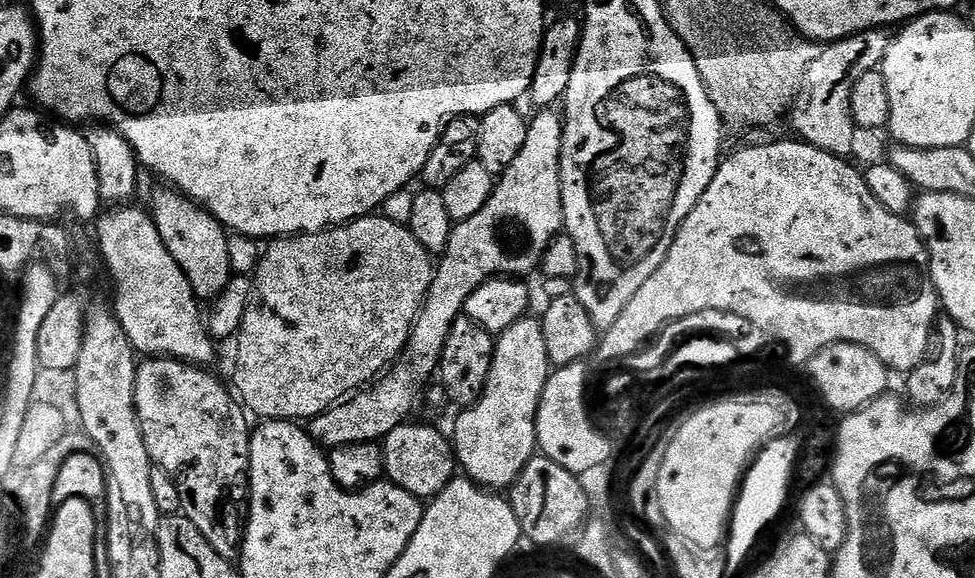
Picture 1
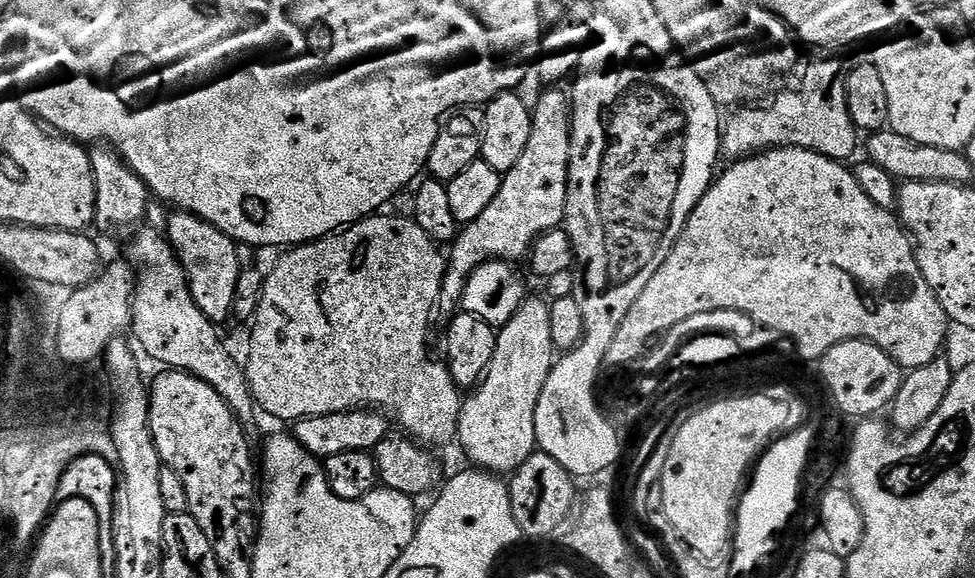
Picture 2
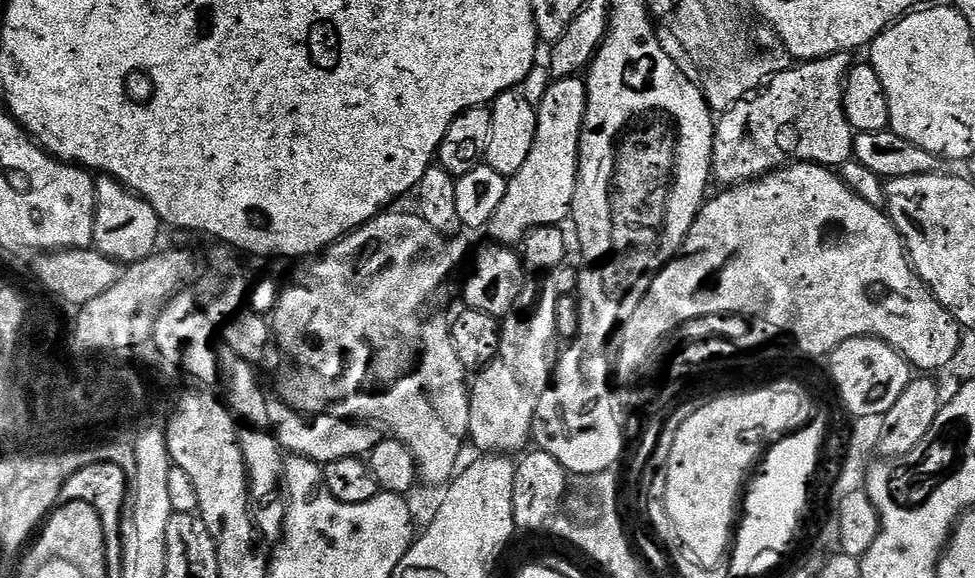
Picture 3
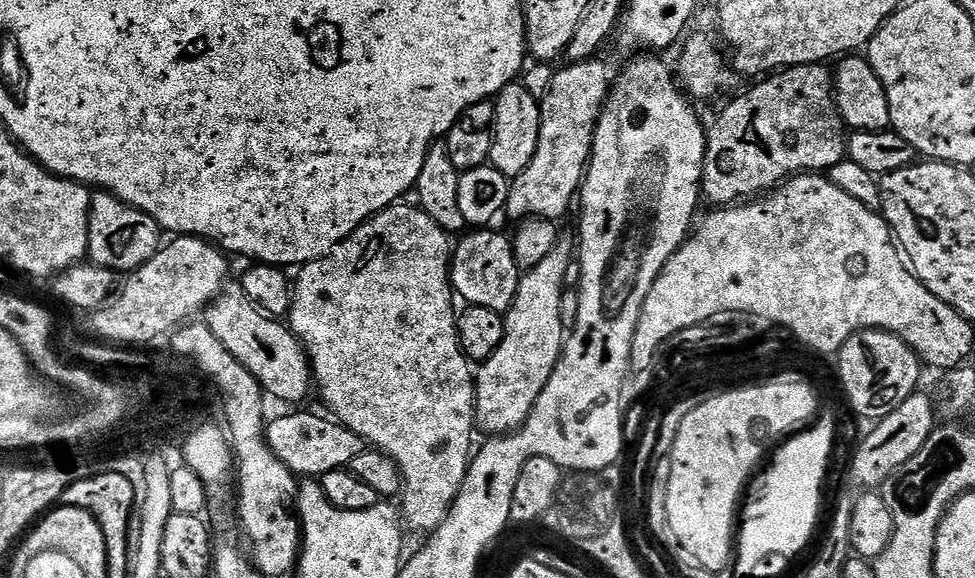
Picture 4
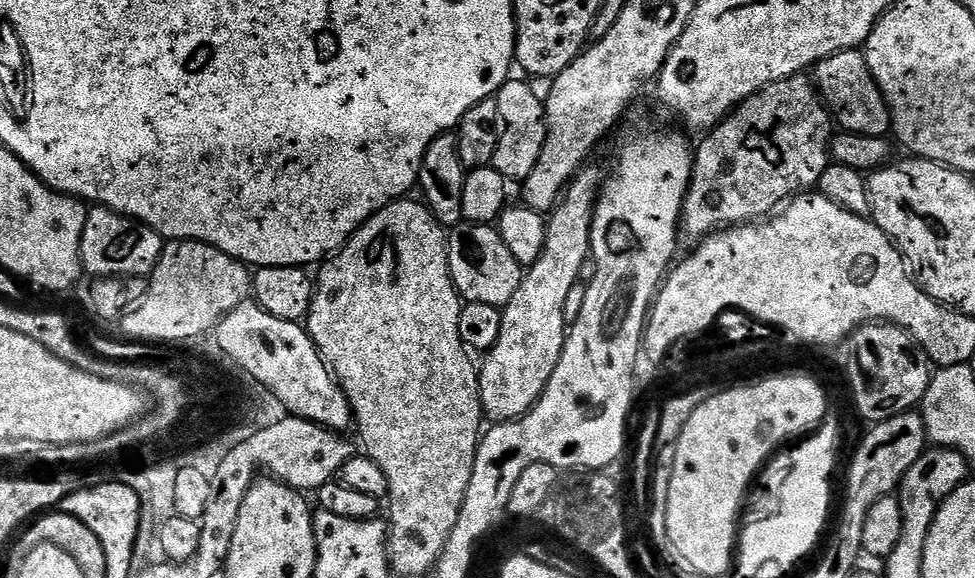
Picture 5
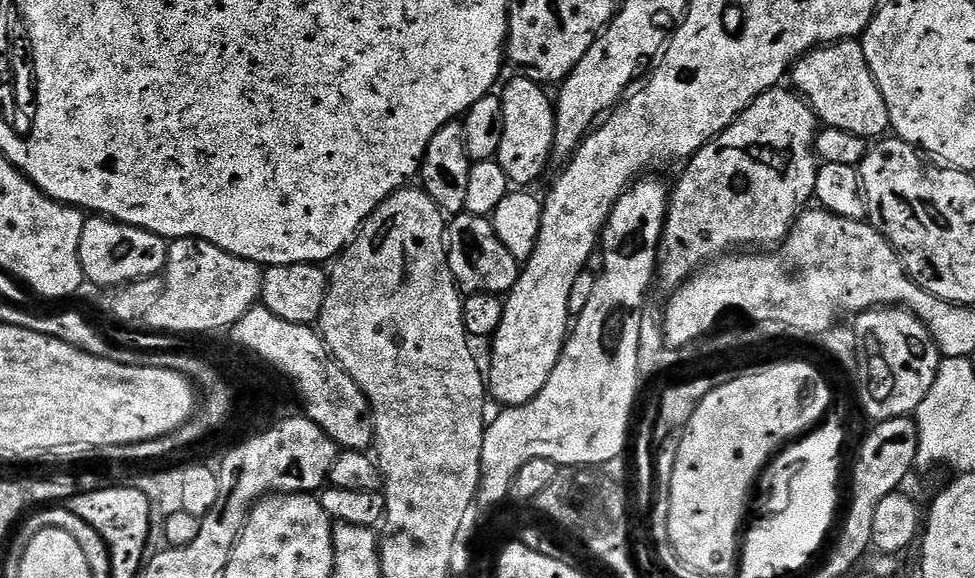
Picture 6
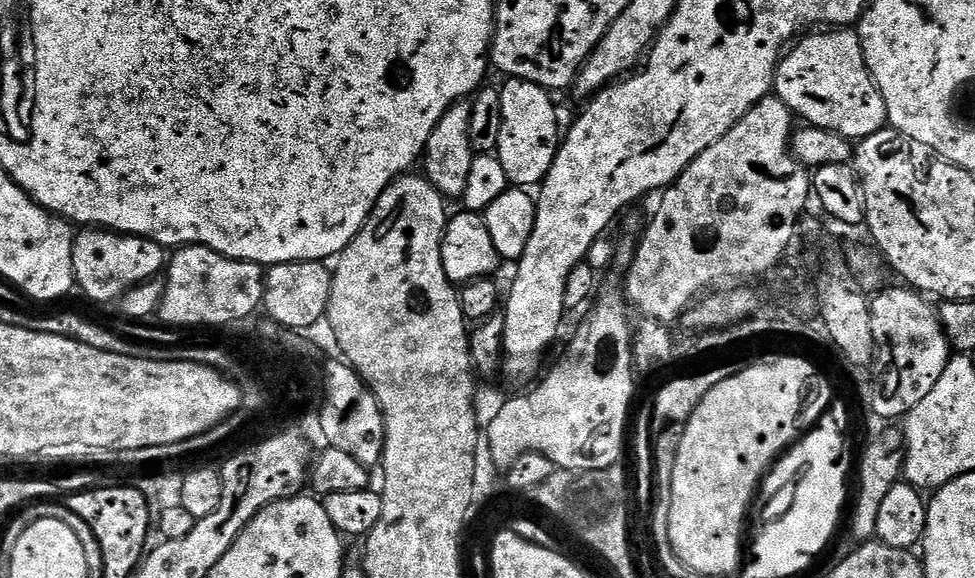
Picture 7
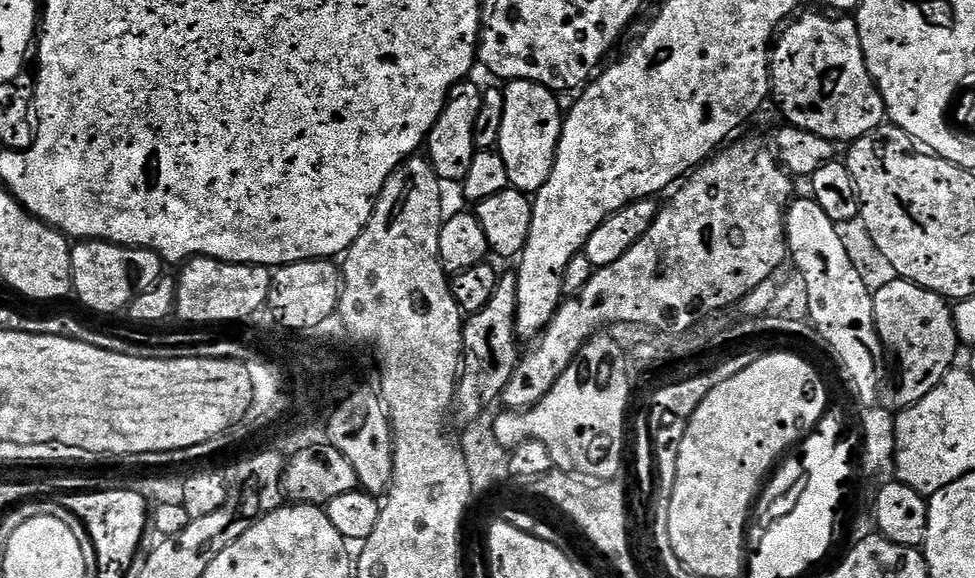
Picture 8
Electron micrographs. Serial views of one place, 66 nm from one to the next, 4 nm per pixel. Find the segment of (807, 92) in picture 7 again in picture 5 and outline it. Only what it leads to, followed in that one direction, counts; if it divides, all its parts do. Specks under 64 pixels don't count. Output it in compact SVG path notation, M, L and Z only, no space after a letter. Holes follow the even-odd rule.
M863 51L839 52L815 65L814 83L835 123L845 132L867 136L889 135L892 116L876 80L870 74Z

